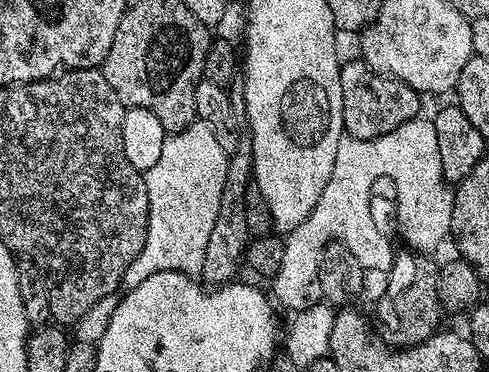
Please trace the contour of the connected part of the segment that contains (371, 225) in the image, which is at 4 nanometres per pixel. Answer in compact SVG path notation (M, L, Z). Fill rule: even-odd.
M418 116L408 120L390 134L381 135L371 140L355 139L344 135L336 151L335 165L331 178L327 180L315 209L296 228L284 237L284 252L279 272L271 280L274 299L291 310L302 312L322 301L322 286L318 280L319 258L322 250L329 243L341 243L349 250L366 271L388 273L397 253L393 237L398 236L412 251L432 252L444 239L450 237L451 210L453 193L448 181L442 174L439 138L436 137L432 119Z

